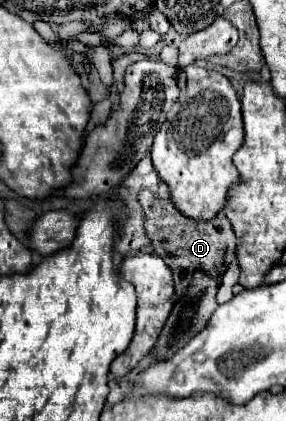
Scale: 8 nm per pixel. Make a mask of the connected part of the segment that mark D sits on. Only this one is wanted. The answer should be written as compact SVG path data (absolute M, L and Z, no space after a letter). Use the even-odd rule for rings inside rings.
M143 189L139 193L139 203L145 213L145 233L151 237L153 253L161 257L169 269L173 271L175 281L175 295L181 299L185 295L191 277L195 271L205 271L209 275L221 277L231 261L235 259L235 235L225 215L217 215L209 221L193 221L185 215L181 215L169 199L161 199L153 195L149 189ZM155 227L155 231L153 231Z

